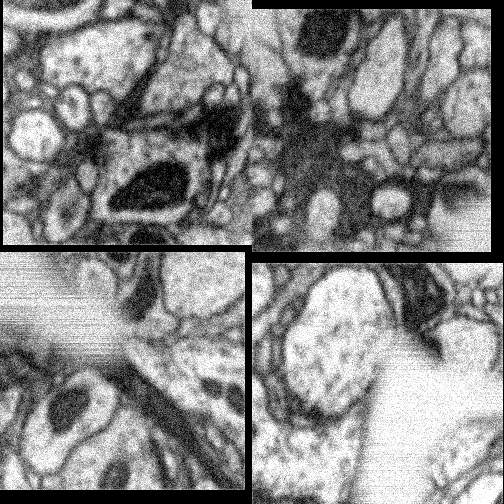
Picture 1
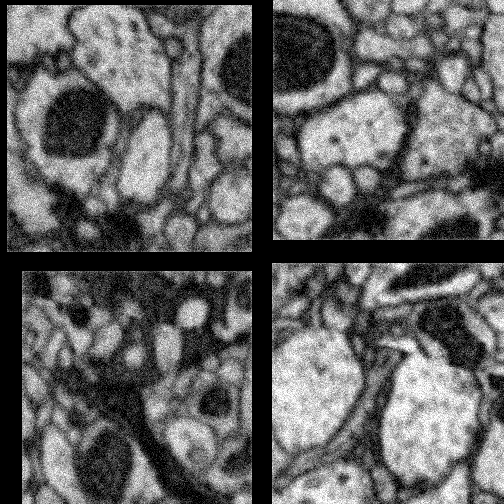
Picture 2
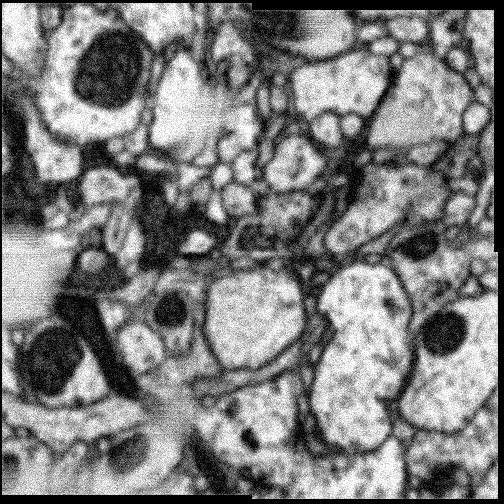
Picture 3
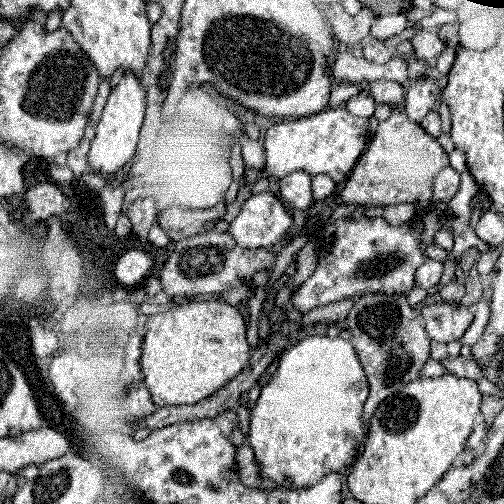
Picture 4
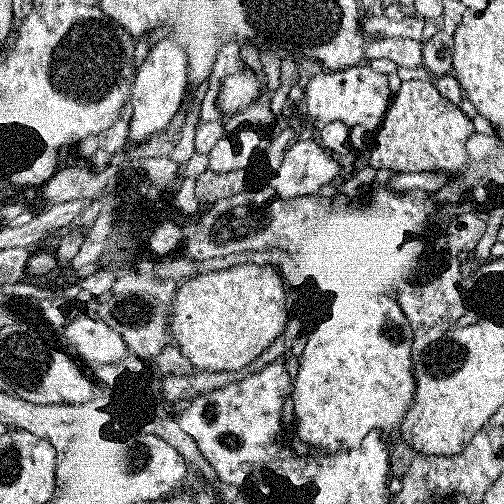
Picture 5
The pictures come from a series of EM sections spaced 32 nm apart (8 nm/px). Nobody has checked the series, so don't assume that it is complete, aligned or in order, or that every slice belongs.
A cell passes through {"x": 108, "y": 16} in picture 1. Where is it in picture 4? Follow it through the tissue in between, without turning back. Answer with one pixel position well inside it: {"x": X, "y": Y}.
{"x": 341, "y": 93}

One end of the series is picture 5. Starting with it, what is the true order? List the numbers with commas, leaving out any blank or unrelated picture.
5, 3, 4, 2, 1

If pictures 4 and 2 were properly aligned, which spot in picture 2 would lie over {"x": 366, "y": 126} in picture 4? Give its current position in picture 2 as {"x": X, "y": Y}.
{"x": 404, "y": 105}

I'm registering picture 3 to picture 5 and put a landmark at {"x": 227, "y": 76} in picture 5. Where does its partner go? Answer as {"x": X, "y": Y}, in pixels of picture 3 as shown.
{"x": 223, "y": 54}

